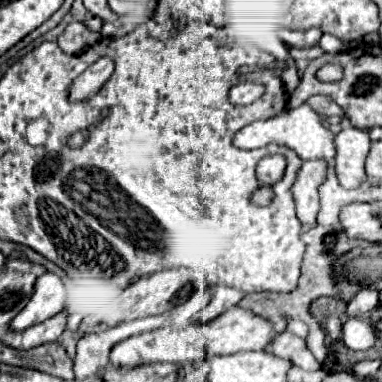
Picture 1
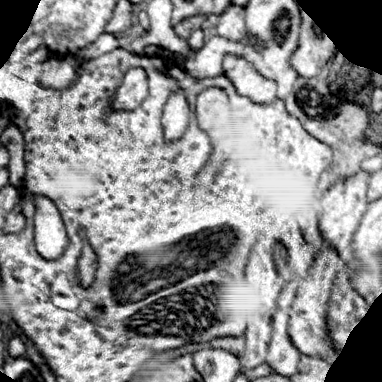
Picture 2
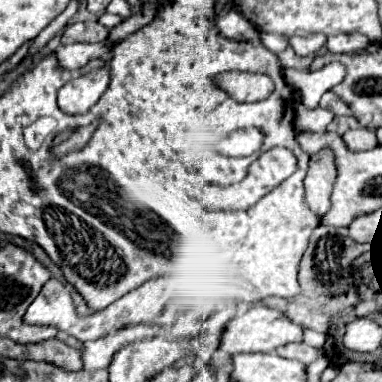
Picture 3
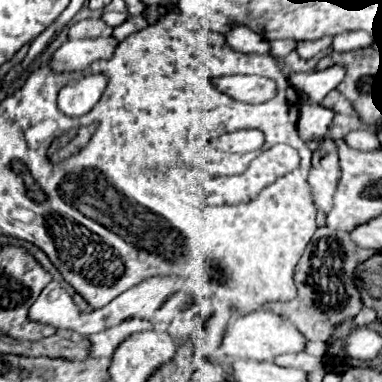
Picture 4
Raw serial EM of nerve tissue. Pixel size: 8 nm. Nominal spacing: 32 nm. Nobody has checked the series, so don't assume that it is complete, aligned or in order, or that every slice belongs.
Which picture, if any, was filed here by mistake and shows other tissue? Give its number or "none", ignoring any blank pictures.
none

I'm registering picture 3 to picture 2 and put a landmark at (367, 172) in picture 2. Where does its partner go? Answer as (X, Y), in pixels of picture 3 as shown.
(296, 333)

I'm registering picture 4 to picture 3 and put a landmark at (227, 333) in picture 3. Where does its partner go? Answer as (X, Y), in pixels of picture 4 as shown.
(224, 334)

